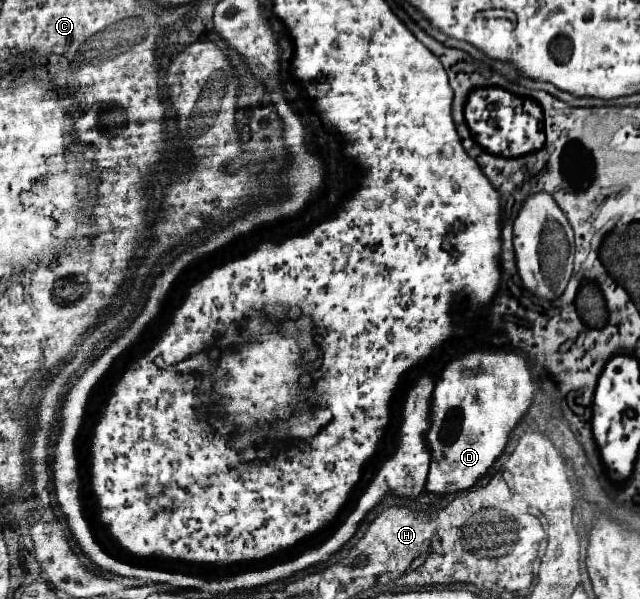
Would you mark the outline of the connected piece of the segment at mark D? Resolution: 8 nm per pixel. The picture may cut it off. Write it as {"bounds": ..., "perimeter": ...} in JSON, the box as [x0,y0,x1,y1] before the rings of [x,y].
{"bounds":[425,351,535,495],"perimeter":[[[471,351],[447,363],[441,373],[441,381],[435,385],[435,393],[431,397],[431,427],[425,433],[431,463],[425,491],[433,495],[447,495],[471,489],[501,457],[511,431],[529,411],[533,395],[535,385],[527,369],[527,359],[519,351]]]}

